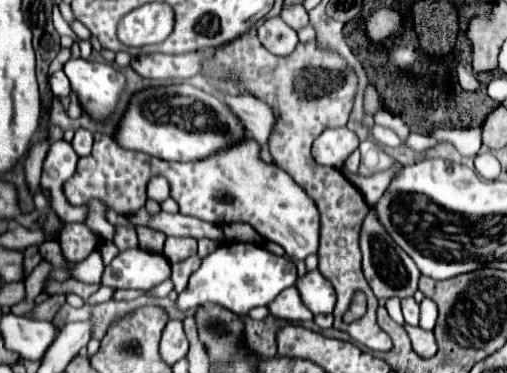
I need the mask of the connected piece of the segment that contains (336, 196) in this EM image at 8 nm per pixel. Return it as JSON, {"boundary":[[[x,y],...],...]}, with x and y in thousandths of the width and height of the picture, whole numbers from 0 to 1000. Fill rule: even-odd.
{"boundary":[[[503,75],[487,80],[448,123],[424,134],[424,145],[400,166],[396,198],[408,209],[424,209],[424,198],[444,193],[467,198],[471,231],[479,231],[479,252],[495,252],[527,273],[535,295],[542,295],[542,311],[550,306],[542,354],[535,354],[535,381],[527,391],[538,434],[606,515],[629,563],[629,729],[657,761],[665,788],[657,874],[688,890],[700,917],[724,928],[728,938],[767,944],[771,906],[740,863],[744,799],[712,724],[708,611],[724,579],[724,542],[669,456],[633,445],[613,418],[613,386],[641,343],[684,332],[704,241],[704,204],[684,182],[684,166],[669,145],[625,129],[621,107],[609,118],[590,118],[570,150],[538,150],[511,118]],[[700,777],[720,783],[724,836],[716,853],[680,869],[677,842],[688,826]]]}

